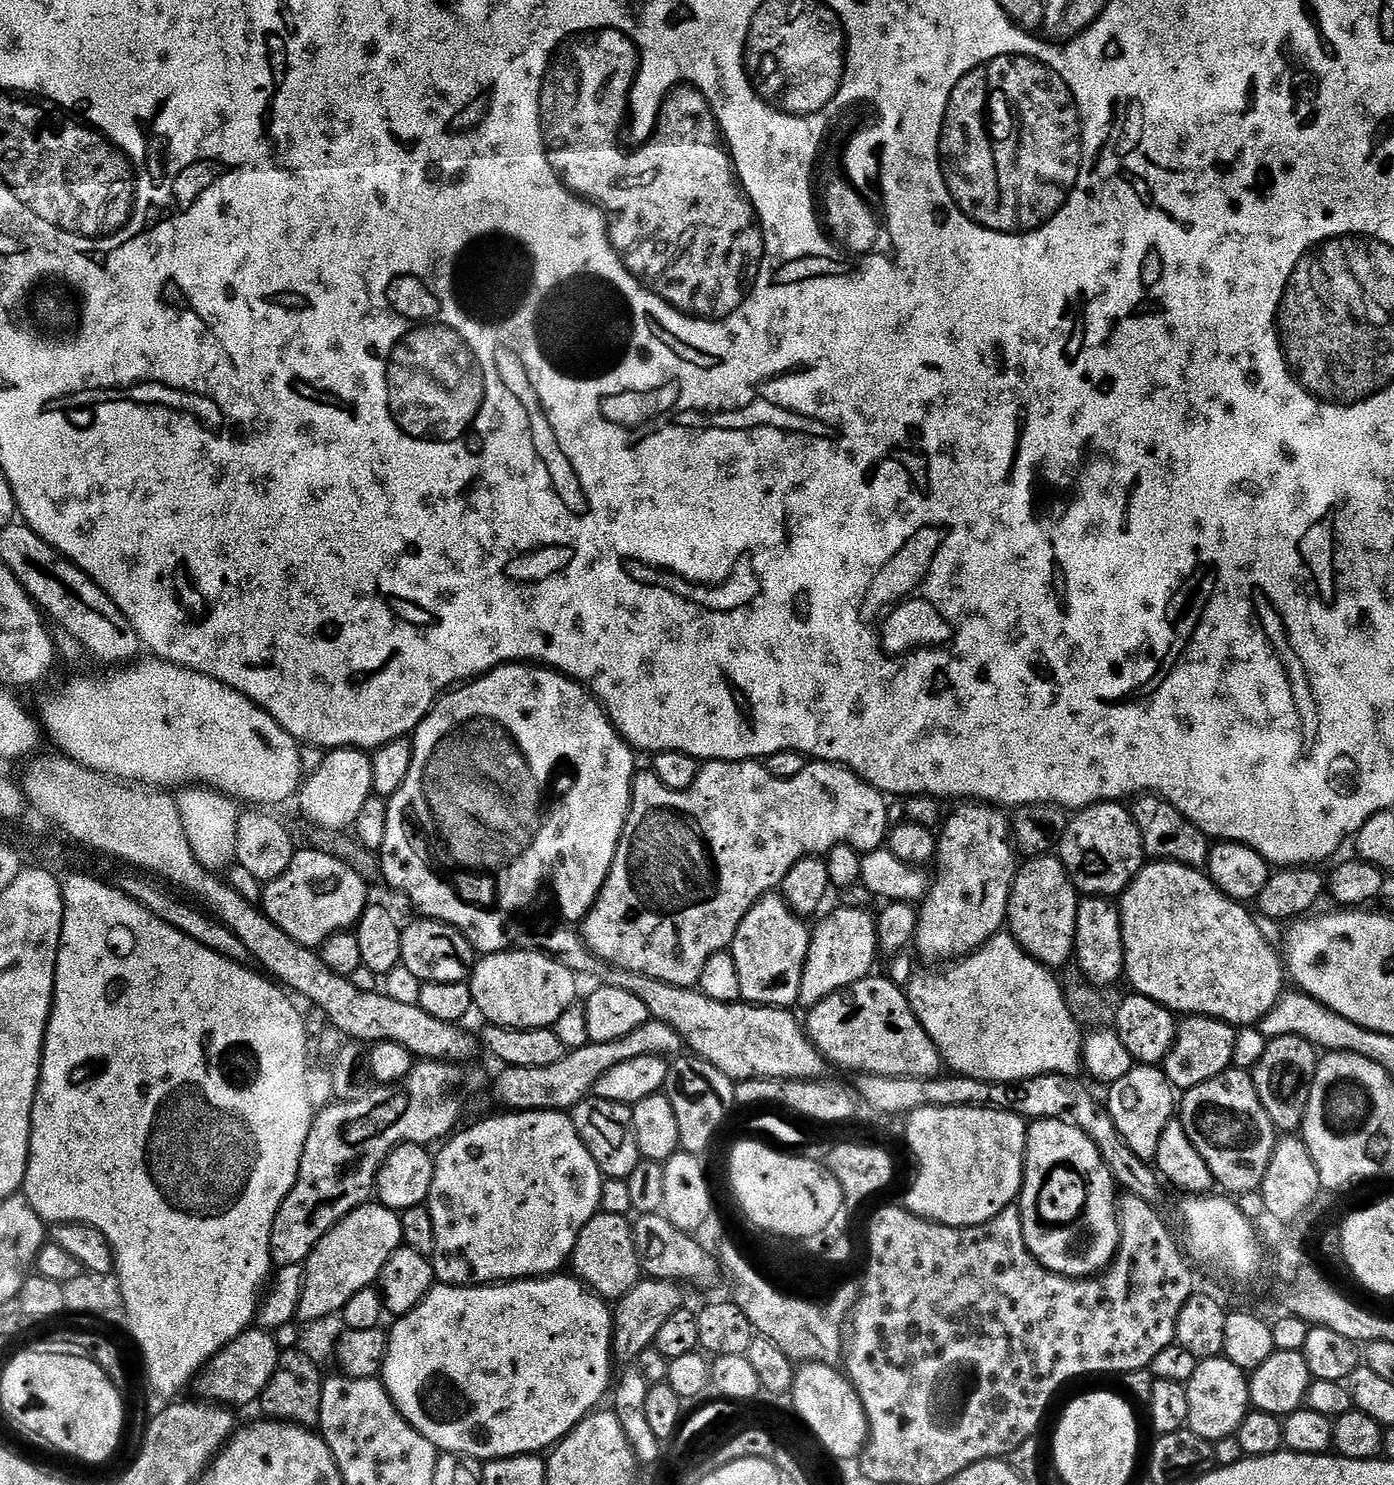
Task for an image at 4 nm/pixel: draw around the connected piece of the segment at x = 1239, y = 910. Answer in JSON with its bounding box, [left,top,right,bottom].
[1118,860,1286,1026]

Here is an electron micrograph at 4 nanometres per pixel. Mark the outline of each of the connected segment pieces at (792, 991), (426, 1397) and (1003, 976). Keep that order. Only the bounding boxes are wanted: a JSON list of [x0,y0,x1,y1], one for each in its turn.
[[731,895,812,1008],[382,1274,614,1462],[936,934,1082,1084]]

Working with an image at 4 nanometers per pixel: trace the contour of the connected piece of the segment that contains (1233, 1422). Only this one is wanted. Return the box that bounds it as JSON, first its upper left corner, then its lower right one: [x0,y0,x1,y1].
[1186,1358,1252,1442]

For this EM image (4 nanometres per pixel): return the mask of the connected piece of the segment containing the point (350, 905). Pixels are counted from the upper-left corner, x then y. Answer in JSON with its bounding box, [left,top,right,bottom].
[262,847,370,950]

